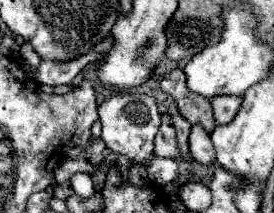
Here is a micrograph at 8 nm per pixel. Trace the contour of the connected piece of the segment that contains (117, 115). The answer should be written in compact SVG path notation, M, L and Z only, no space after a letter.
M120 93L110 95L98 107L100 123L102 123L102 141L106 147L118 155L128 157L132 163L148 163L154 157L154 137L160 129L160 111L152 97L136 95L136 93Z

